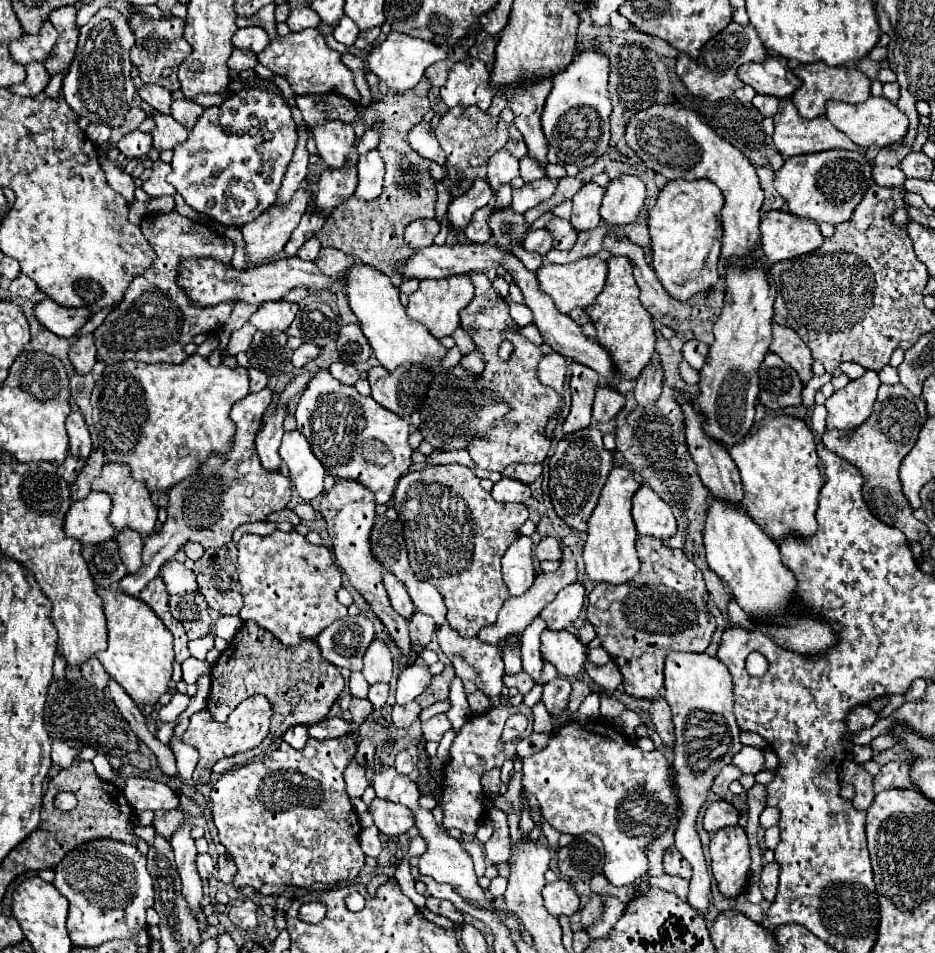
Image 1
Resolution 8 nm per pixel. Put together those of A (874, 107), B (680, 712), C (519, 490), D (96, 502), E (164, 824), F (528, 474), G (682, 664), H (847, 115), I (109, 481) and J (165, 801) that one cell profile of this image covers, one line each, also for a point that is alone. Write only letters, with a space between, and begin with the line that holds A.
A H
B G
C
D
E
F
I
J

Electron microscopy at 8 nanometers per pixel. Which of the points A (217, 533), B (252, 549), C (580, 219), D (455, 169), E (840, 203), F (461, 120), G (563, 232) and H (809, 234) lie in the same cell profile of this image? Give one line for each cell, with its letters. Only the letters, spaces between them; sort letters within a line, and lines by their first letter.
A
B
C
D F
E
G
H

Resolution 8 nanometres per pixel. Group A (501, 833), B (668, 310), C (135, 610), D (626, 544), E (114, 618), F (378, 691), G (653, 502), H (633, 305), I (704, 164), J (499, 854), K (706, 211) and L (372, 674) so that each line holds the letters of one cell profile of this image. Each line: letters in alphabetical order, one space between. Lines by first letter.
A J
B
C E
D
F
G
H
I
K
L

